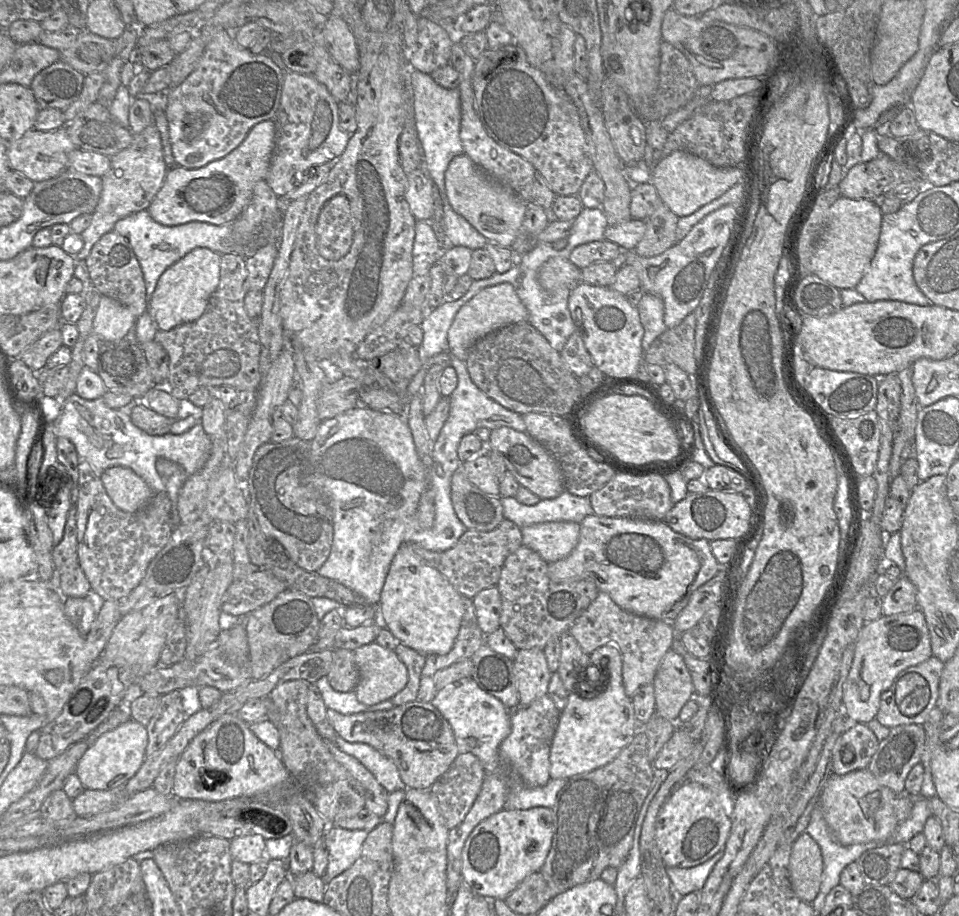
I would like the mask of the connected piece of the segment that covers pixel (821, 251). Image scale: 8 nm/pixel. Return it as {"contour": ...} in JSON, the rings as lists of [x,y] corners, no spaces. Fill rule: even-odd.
{"contour":[[[840,196],[827,212],[822,233],[815,243],[810,273],[839,290],[855,288],[876,253],[882,219],[879,202]]]}

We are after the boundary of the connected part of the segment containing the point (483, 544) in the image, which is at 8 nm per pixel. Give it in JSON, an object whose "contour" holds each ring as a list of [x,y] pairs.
{"contour":[[[504,519],[497,528],[489,532],[467,529],[455,546],[443,552],[429,551],[417,544],[412,544],[412,548],[415,554],[436,568],[463,597],[473,599],[481,590],[497,587],[506,558],[520,548],[521,545],[521,529],[514,522]]]}

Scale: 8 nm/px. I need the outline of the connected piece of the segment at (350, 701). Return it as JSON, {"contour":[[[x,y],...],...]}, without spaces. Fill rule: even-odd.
{"contour":[[[327,676],[319,678],[315,685],[319,689],[323,702],[328,709],[333,709],[341,714],[349,715],[366,711],[390,710],[395,705],[390,700],[385,700],[375,705],[366,705],[358,701],[355,691],[335,691]]]}

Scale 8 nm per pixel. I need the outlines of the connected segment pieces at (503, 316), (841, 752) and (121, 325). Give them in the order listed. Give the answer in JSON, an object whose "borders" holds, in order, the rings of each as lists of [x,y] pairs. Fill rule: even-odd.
{"borders":[[[[507,282],[481,289],[460,307],[448,331],[449,352],[456,358],[466,361],[469,349],[486,334],[518,322],[528,322],[528,310],[517,295],[514,287]]],[[[857,723],[838,737],[832,751],[832,773],[866,769],[878,747],[879,740],[867,724]]],[[[101,295],[95,310],[92,332],[100,341],[115,341],[124,339],[135,326],[137,317],[120,302]]]]}

